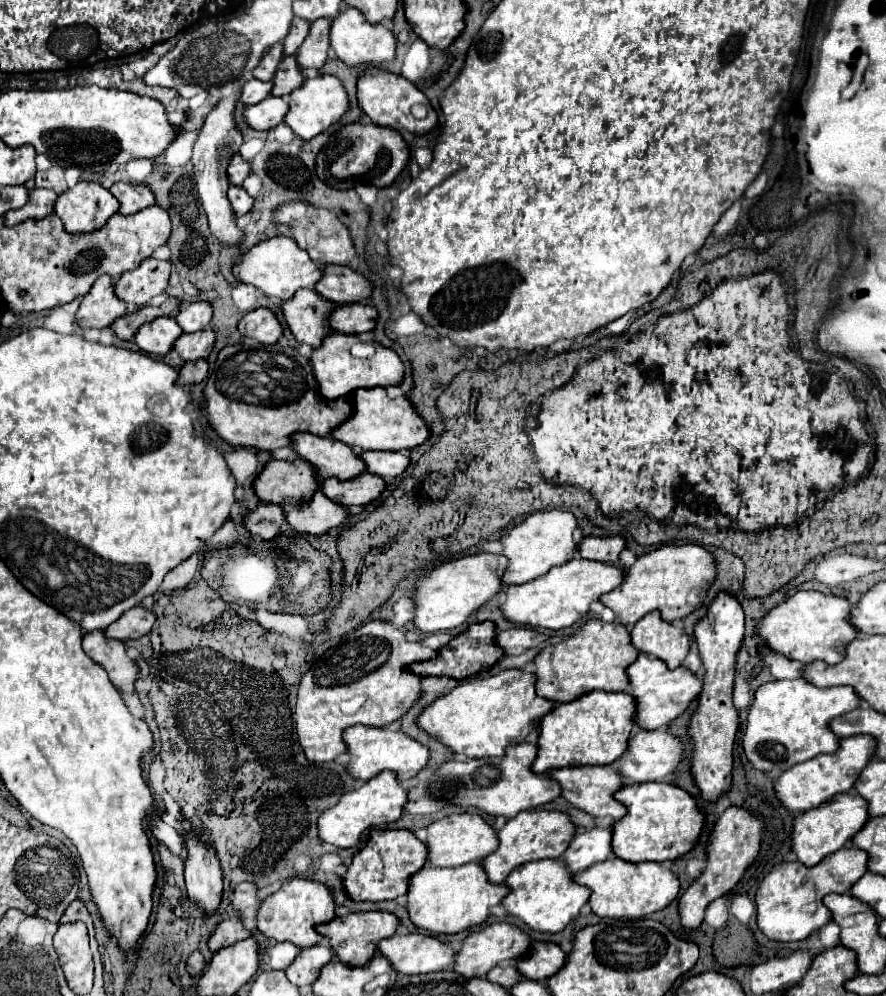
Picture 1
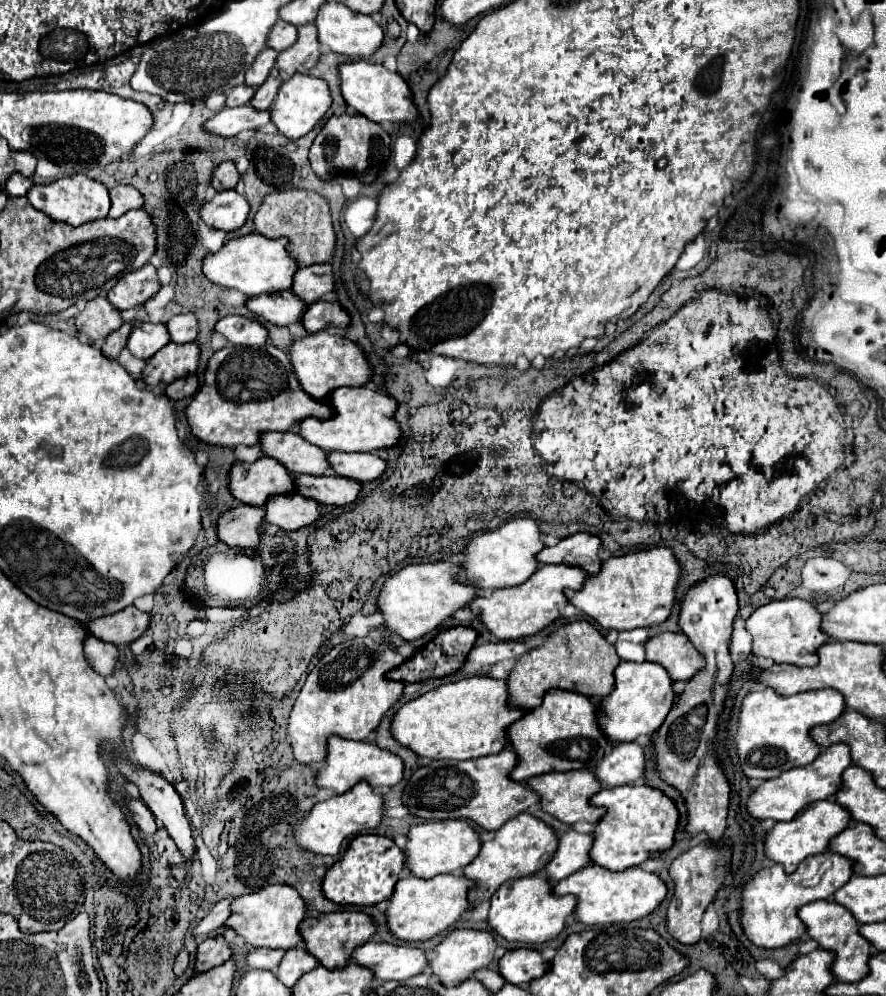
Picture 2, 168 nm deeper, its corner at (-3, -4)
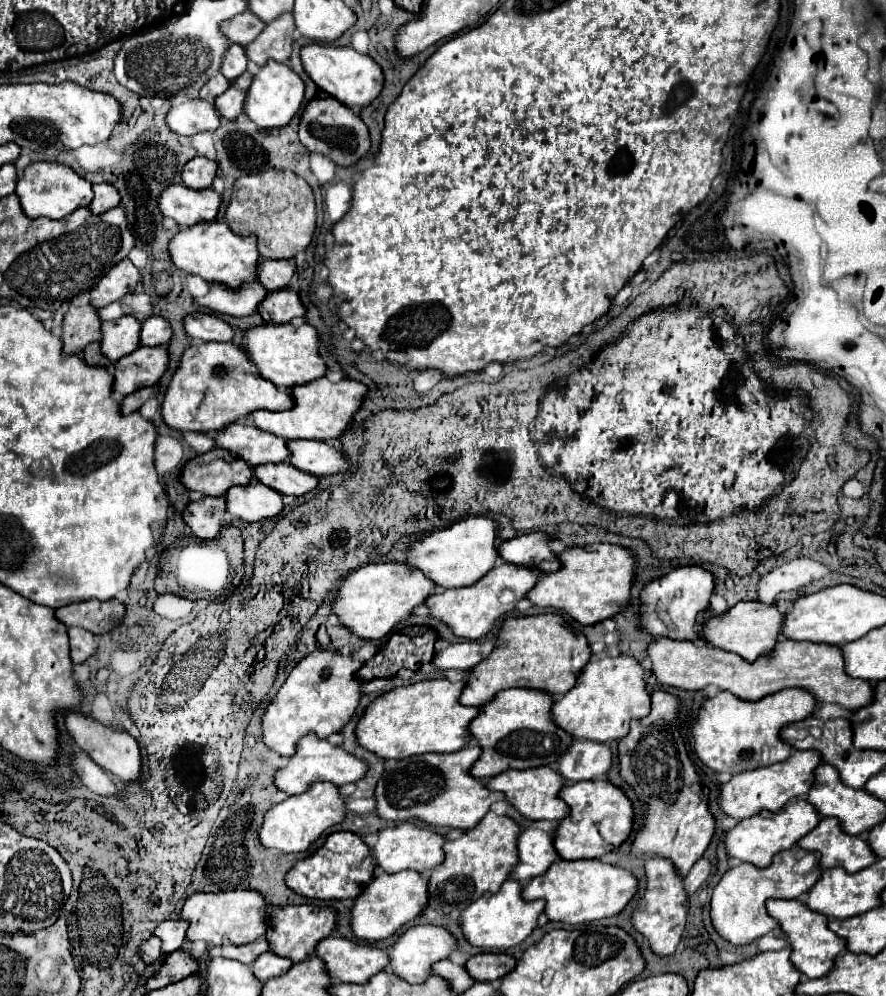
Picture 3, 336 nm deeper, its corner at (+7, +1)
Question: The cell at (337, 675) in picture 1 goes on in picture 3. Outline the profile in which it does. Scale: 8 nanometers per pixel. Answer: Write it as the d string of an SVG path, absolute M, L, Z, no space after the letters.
M327 649L313 651L301 659L289 673L277 697L267 707L263 717L263 743L281 757L291 757L295 755L295 745L303 735L315 733L325 739L333 733L339 733L359 707L363 683L357 679L357 671L361 667L363 663L353 659L351 653L343 655Z

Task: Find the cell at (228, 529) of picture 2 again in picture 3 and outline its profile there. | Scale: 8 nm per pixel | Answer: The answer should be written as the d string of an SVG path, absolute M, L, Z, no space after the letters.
M203 497L199 501L191 501L183 511L183 517L199 539L215 539L223 527L225 513L225 497Z

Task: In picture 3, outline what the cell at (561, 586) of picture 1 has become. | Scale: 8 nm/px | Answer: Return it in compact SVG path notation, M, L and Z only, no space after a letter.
M499 563L499 567L495 567L491 575L479 579L479 583L473 583L471 587L463 589L445 589L443 593L435 593L425 605L431 609L433 617L453 627L455 635L465 639L481 639L495 627L501 617L505 617L517 607L517 603L537 585L539 577L541 573L535 567Z

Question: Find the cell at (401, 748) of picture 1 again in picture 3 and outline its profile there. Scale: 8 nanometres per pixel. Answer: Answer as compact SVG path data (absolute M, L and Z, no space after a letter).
M305 735L297 743L295 757L291 757L289 763L275 773L275 785L287 795L299 795L317 781L331 781L337 785L355 783L357 779L363 779L367 775L367 769L369 765L365 759L345 751L341 745L331 745L327 739L319 739L317 735Z

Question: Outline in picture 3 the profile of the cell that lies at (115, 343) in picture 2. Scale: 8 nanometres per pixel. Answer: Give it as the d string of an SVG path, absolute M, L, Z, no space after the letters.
M95 341L95 343L89 343L85 349L83 349L83 359L85 363L89 365L109 365L109 359L101 353L101 343Z

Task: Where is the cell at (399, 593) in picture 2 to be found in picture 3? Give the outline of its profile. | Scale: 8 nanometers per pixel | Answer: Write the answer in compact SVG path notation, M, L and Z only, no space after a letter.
M369 563L355 569L343 579L339 595L335 597L333 613L361 639L385 639L389 631L407 619L415 607L423 605L433 595L435 583L427 579L419 569L409 569L407 563Z

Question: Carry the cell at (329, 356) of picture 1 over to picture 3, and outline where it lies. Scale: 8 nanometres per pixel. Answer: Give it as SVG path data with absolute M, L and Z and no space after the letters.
M295 319L283 325L261 325L245 331L245 349L251 355L251 361L259 367L261 375L275 383L279 389L293 389L297 385L311 383L311 379L319 379L327 373L327 365L319 353L321 339L313 325L305 319Z

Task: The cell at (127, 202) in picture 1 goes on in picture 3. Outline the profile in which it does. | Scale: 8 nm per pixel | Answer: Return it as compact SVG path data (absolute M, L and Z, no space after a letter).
M99 183L99 185L93 185L93 193L95 193L95 199L91 201L89 209L99 215L99 213L105 213L107 209L113 209L119 205L119 191L111 185L111 183Z

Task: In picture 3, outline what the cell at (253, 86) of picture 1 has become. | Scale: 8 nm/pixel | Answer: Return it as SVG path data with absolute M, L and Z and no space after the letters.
M219 73L219 75L211 77L211 79L207 81L207 85L203 85L203 89L201 89L201 99L213 103L215 97L219 97L219 95L223 95L223 91L227 91L227 87L231 87L231 83Z

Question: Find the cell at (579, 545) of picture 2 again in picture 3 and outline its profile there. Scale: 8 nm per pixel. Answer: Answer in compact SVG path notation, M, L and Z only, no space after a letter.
M533 531L533 533L525 533L519 535L515 539L509 539L501 545L501 559L513 563L513 565L525 565L525 567L537 567L541 573L551 573L551 571L559 571L561 561L557 557L557 553L551 551L549 543L553 541L551 535L541 533L541 531Z

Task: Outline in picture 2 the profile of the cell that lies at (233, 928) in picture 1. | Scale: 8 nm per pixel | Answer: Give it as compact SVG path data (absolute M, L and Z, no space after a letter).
M223 936L207 938L207 940L197 944L193 972L203 974L203 972L207 972L207 970L211 970L215 966L221 966L229 958L231 958L231 950L229 950L229 944L225 942Z

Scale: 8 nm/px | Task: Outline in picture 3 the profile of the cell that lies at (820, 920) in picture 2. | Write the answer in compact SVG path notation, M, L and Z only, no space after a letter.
M771 899L767 901L767 911L771 917L775 917L781 925L781 929L787 933L791 943L791 961L793 965L807 977L823 977L829 975L835 967L835 957L847 949L847 941L839 935L835 935L827 923L829 919L821 915L819 911L809 909L803 901L785 901L785 899Z

